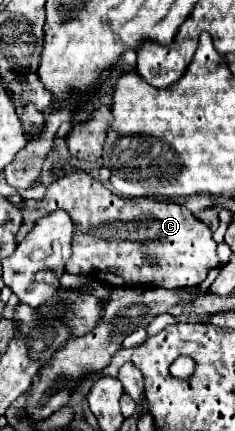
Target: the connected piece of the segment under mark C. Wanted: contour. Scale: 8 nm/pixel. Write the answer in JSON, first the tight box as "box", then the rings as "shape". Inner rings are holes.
{"box":[17,172,219,288],"shape":[[[87,172],[67,174],[55,180],[43,198],[23,202],[23,224],[17,232],[17,242],[25,238],[41,216],[55,210],[65,210],[75,222],[73,254],[63,268],[69,274],[87,274],[103,284],[121,288],[183,288],[199,286],[219,262],[217,242],[209,226],[199,222],[183,204],[157,198],[117,198]],[[143,254],[159,258],[159,264],[149,266]]]}

